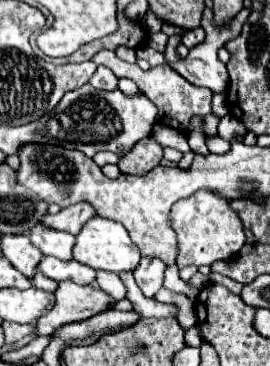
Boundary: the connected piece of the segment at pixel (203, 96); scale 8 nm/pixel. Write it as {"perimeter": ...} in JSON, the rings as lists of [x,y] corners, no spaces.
{"perimeter":[[[102,50],[92,58],[96,64],[106,66],[114,72],[116,78],[130,78],[138,84],[138,88],[146,94],[148,100],[152,100],[152,104],[158,108],[158,120],[170,128],[176,128],[180,132],[188,132],[190,130],[190,120],[192,118],[202,118],[202,134],[204,138],[208,136],[218,136],[218,122],[220,118],[212,112],[212,92],[208,88],[198,88],[190,82],[186,82],[180,74],[172,72],[170,66],[158,66],[152,68],[148,72],[144,72],[138,64],[128,64],[124,60],[120,60],[114,52],[110,50]]]}

